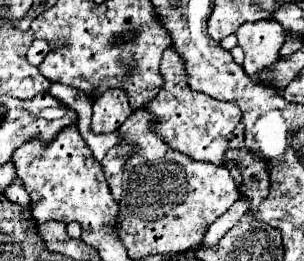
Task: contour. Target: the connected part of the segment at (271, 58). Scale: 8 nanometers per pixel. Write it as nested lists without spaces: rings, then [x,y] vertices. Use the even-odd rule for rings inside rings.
[[[260,21],[260,23],[244,23],[238,31],[238,45],[244,49],[244,71],[258,81],[258,71],[270,67],[280,57],[278,51],[284,43],[286,31],[278,21]]]

